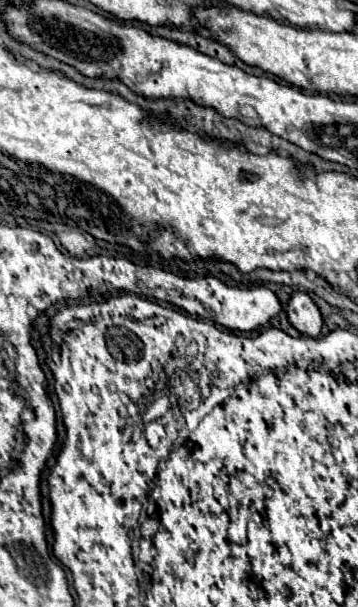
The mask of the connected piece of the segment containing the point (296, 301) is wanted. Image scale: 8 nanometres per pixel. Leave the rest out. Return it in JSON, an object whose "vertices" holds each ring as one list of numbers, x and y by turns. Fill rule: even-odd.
{"vertices":[[296,291,290,297,286,313,288,313,288,321,292,323,294,329,298,329,302,335,318,337,318,333,322,329,322,315,306,293]]}

